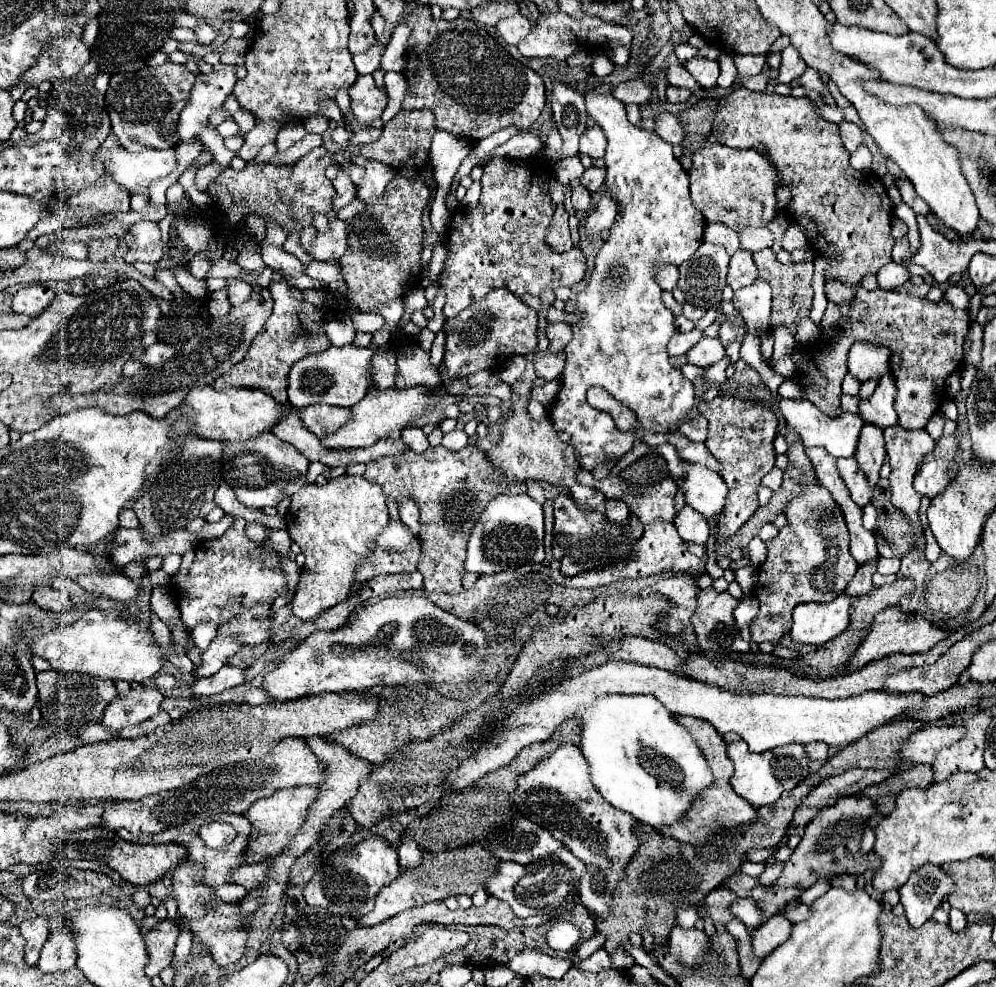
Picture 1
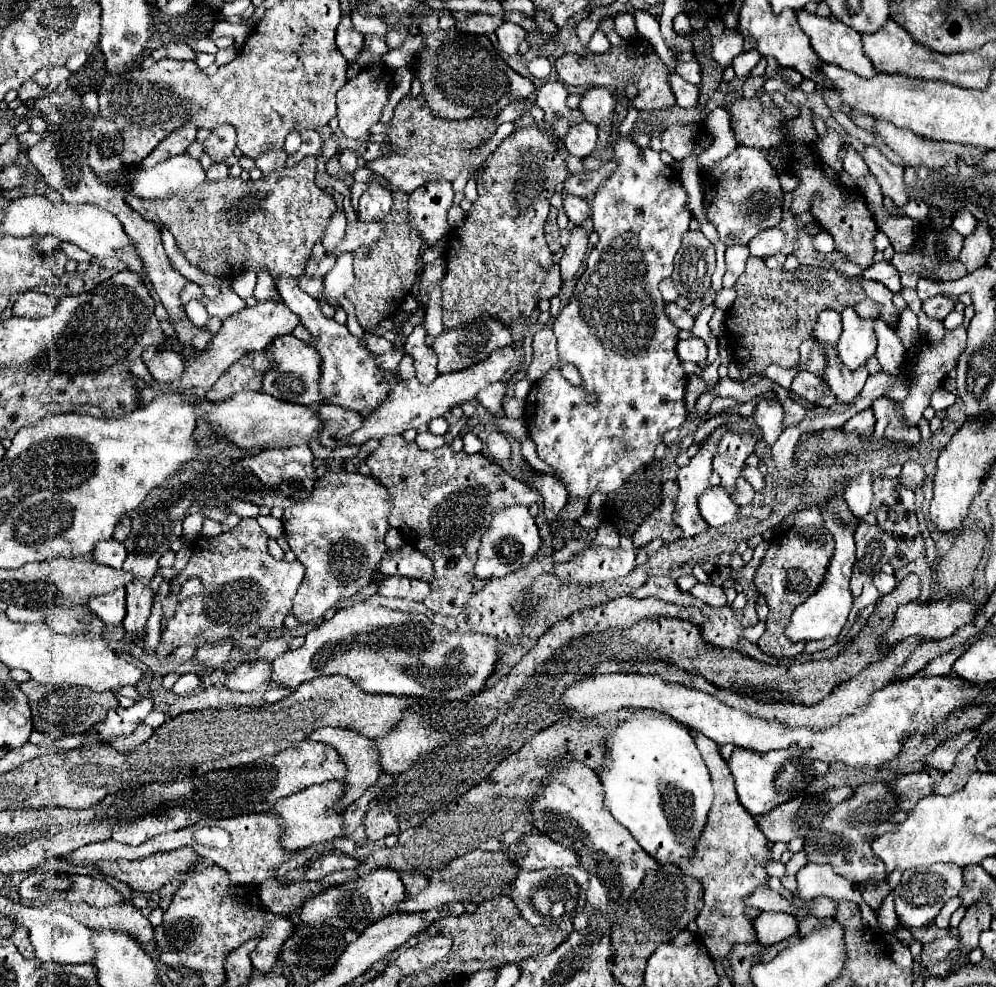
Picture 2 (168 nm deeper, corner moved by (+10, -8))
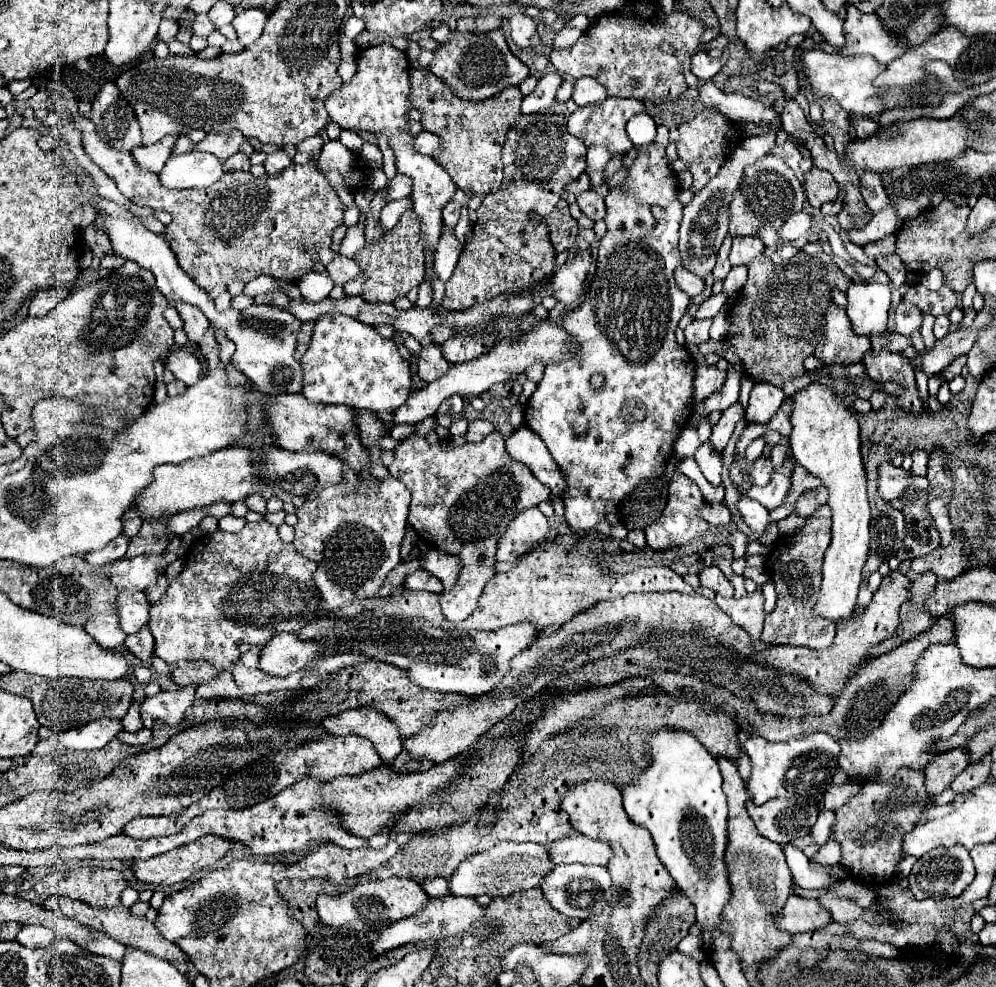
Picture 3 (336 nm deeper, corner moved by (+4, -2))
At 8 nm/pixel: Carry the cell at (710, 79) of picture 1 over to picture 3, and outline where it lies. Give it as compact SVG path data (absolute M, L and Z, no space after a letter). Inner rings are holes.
M724 50L720 58L709 57L705 51L699 51L691 57L691 73L697 75L701 81L709 81L715 73L721 71L723 63L729 59L729 52Z

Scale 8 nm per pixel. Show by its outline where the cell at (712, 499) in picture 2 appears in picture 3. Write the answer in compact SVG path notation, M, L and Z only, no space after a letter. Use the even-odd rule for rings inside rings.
M743 495L737 501L737 511L741 513L741 519L751 527L751 531L757 537L761 537L765 533L765 529L769 525L769 511L761 503L757 503L757 501Z

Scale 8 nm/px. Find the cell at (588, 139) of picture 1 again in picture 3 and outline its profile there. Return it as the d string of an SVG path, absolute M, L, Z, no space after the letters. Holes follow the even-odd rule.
M607 97L601 103L585 105L585 107L579 107L575 113L571 113L569 121L567 121L567 131L571 131L573 135L577 135L579 139L583 139L583 143L587 147L589 145L603 145L603 147L607 147L607 151L611 151L611 155L615 155L615 153L623 155L623 153L627 153L627 151L633 149L633 143L631 143L631 139L625 133L625 125L627 125L627 122L633 115L643 113L643 111L645 111L643 101Z

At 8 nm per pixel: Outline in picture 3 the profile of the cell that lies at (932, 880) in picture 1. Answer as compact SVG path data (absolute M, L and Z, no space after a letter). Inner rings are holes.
M963 845L939 847L939 849L933 849L915 861L913 871L909 875L909 889L915 893L917 899L937 899L939 901L945 897L961 895L961 891L973 879L975 879L975 865L969 857L969 851Z

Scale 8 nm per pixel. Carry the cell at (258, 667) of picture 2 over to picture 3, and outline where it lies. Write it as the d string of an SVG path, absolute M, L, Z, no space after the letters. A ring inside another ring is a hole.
M277 633L261 651L259 669L277 677L291 675L313 661L321 645L313 639L301 639L297 633Z

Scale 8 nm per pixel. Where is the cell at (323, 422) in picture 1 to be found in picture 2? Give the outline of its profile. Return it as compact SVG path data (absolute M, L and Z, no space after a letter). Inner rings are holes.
M319 405L317 411L323 427L317 441L329 449L341 445L345 437L349 437L361 425L361 415L357 411L343 409L339 405Z

